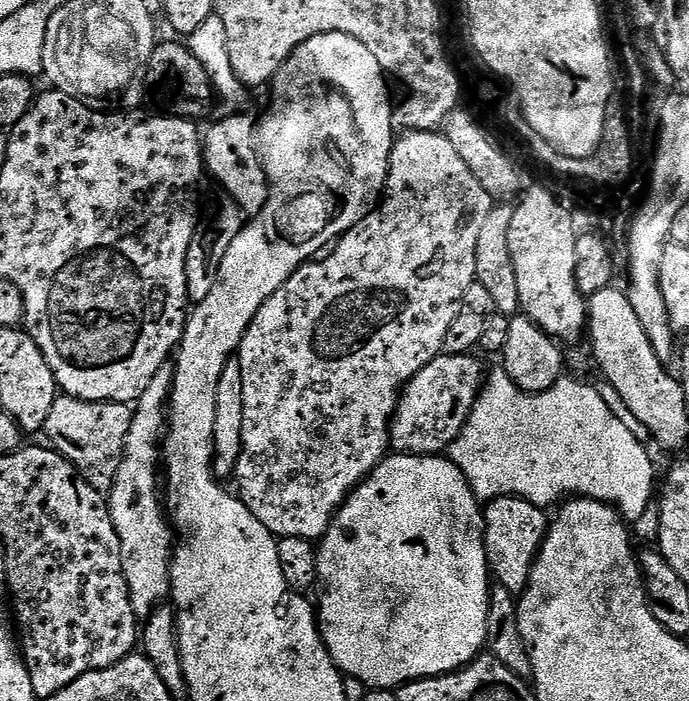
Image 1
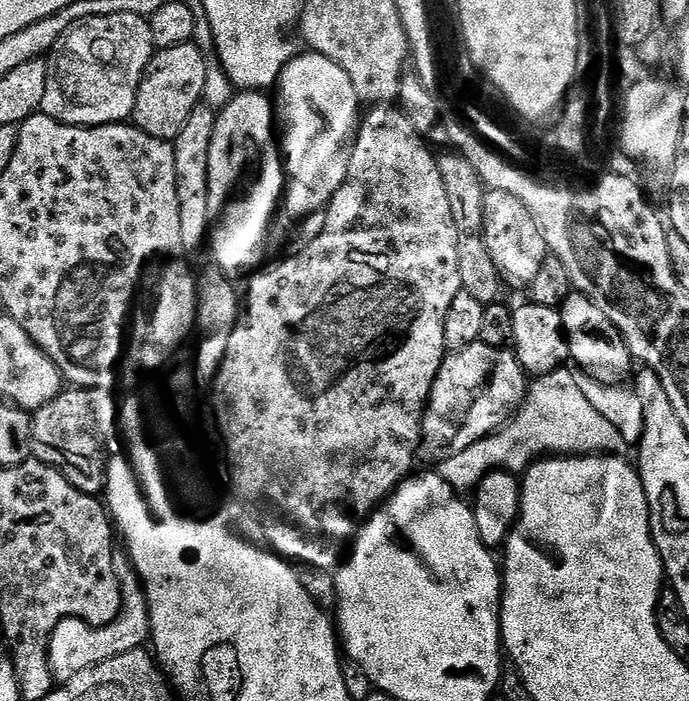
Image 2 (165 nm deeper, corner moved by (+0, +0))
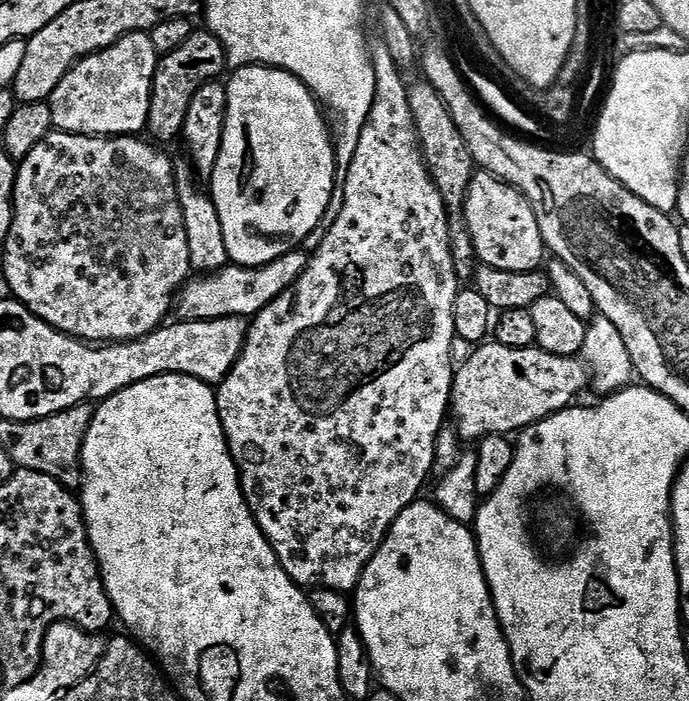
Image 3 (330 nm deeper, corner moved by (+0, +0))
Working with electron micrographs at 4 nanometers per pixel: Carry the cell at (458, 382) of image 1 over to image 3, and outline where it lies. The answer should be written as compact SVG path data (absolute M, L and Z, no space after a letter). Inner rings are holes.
M485 342L473 352L476 353L461 368L459 365L455 369L452 378L450 420L464 442L479 442L489 434L508 436L519 433L532 424L537 424L539 420L569 407L575 401L572 399L590 384L590 373L584 361L574 356L555 356L537 347L510 350L510 346L502 346L495 342Z

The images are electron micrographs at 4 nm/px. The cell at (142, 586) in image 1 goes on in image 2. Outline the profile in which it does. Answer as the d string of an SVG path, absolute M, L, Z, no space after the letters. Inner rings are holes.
M123 550L114 551L114 574L118 578L122 594L122 606L114 622L96 628L93 624L87 624L84 620L71 616L58 622L58 626L52 631L52 637L48 643L48 664L52 667L52 675L57 681L73 680L78 674L110 658L118 658L118 654L130 654L130 650L144 648L149 643L152 622L148 598L131 558Z

